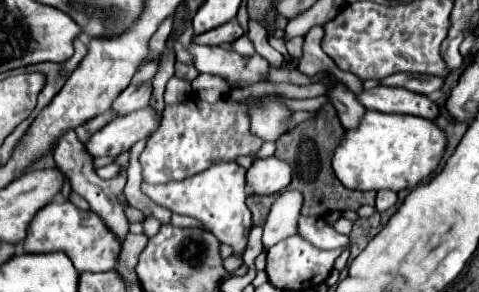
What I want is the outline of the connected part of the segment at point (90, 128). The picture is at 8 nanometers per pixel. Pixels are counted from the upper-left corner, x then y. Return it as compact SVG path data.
M107 111L105 115L99 115L97 119L91 119L91 121L83 123L79 129L75 129L75 133L77 133L77 137L79 137L81 143L87 143L87 141L89 141L89 135L97 133L101 127L105 127L105 123L109 123L109 121L113 121L113 119L115 119L113 111Z

